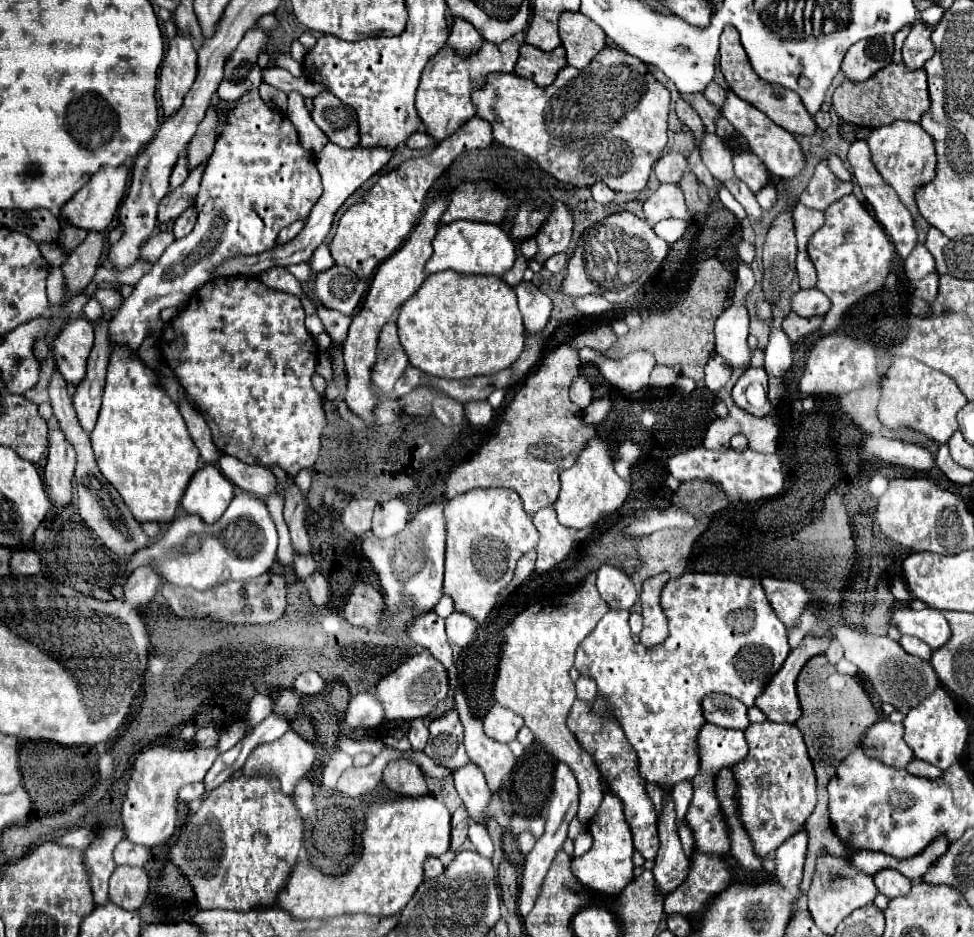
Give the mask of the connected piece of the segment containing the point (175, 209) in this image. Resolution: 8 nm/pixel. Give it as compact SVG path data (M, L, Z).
M206 161L200 163L196 169L190 171L188 179L174 191L170 191L162 201L160 201L160 209L158 209L158 221L160 223L168 223L168 221L174 221L184 209L188 209L194 199L196 199L196 193L200 189L200 181L202 181L202 173L204 173L204 167L206 167Z

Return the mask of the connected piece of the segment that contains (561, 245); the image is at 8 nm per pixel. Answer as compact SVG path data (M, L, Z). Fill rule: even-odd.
M556 199L552 203L550 217L544 221L544 225L540 227L540 231L534 237L538 243L538 253L534 259L538 263L544 263L548 257L566 251L570 245L572 227L574 227L574 219L572 219L570 209L562 201ZM554 205L556 205L556 209L554 209Z

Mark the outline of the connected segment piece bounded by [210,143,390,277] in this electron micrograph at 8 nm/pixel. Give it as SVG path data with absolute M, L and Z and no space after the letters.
M328 143L320 155L316 157L316 165L318 165L318 171L320 171L320 177L322 177L322 185L324 185L324 193L322 197L318 199L318 203L312 207L308 219L306 219L306 225L304 229L288 243L284 245L276 245L272 251L264 251L260 255L250 255L250 257L232 257L228 261L224 261L222 265L218 265L210 275L212 277L236 277L236 275L258 275L258 273L264 273L266 269L270 267L288 267L288 265L296 265L296 263L304 263L304 261L310 261L314 249L326 239L330 227L332 227L332 219L334 219L334 213L340 209L340 205L366 181L370 179L378 169L382 169L386 163L388 163L390 155L388 151L364 151L360 147L354 147L354 149L342 149L342 147L336 147L334 143Z

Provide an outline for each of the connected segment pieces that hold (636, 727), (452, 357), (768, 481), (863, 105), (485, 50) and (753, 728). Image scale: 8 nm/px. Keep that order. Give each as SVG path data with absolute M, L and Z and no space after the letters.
M687 572L666 583L660 595L660 605L668 617L670 629L670 635L664 643L650 649L634 643L628 629L628 611L612 609L580 643L574 667L580 671L580 675L596 681L598 697L606 701L610 717L620 723L628 743L638 755L640 777L670 791L676 783L690 781L698 773L696 745L698 733L702 725L706 725L702 715L702 699L718 691L736 697L746 707L752 707L756 697L766 689L768 681L780 671L790 647L784 625L780 619L776 619L776 613L772 611L760 581L752 577L740 577L734 573Z
M442 271L428 275L422 287L400 307L400 343L410 365L444 379L492 375L508 369L524 347L524 325L516 293L500 277L452 275Z
M698 443L670 457L668 471L678 481L692 481L692 479L710 481L718 489L722 489L732 503L734 501L752 503L752 501L760 501L766 497L774 497L784 487L784 471L782 471L780 457L776 453L758 453L758 451L752 451L750 447L742 451L738 449L712 451L704 447L702 443Z
M890 63L888 67L880 69L876 75L872 75L864 83L852 83L844 81L834 97L832 97L834 111L856 125L862 127L880 127L890 125L894 121L912 121L920 123L922 115L930 109L930 95L928 95L928 83L926 83L926 71L908 71L902 63Z
M516 37L506 39L506 43L496 45L492 41L482 41L480 47L476 49L476 53L462 57L456 55L456 51L452 51L452 47L444 45L426 65L426 69L422 71L422 81L416 93L416 109L418 115L422 117L424 125L426 125L426 133L438 141L450 137L460 125L464 125L468 119L474 117L474 107L470 101L470 91L472 87L476 87L476 83L480 83L482 75L492 73L492 71L514 71L516 59L518 59L518 49L520 43L516 41Z
M764 721L764 723L752 723L748 727L748 731L744 731L744 733L746 733L750 753L742 763L732 767L734 777L738 781L738 805L740 805L742 823L754 843L754 851L760 857L766 857L768 853L776 851L790 835L800 831L804 821L808 819L808 815L814 811L816 779L812 779L812 761L808 757L802 733L798 731L796 725Z

